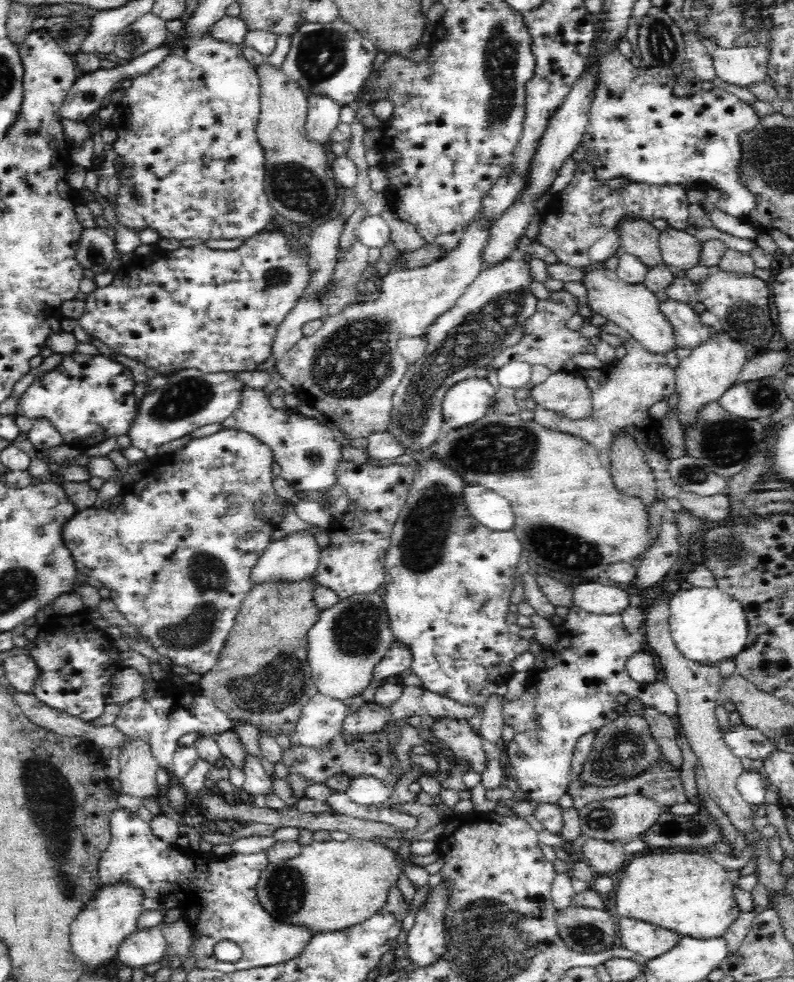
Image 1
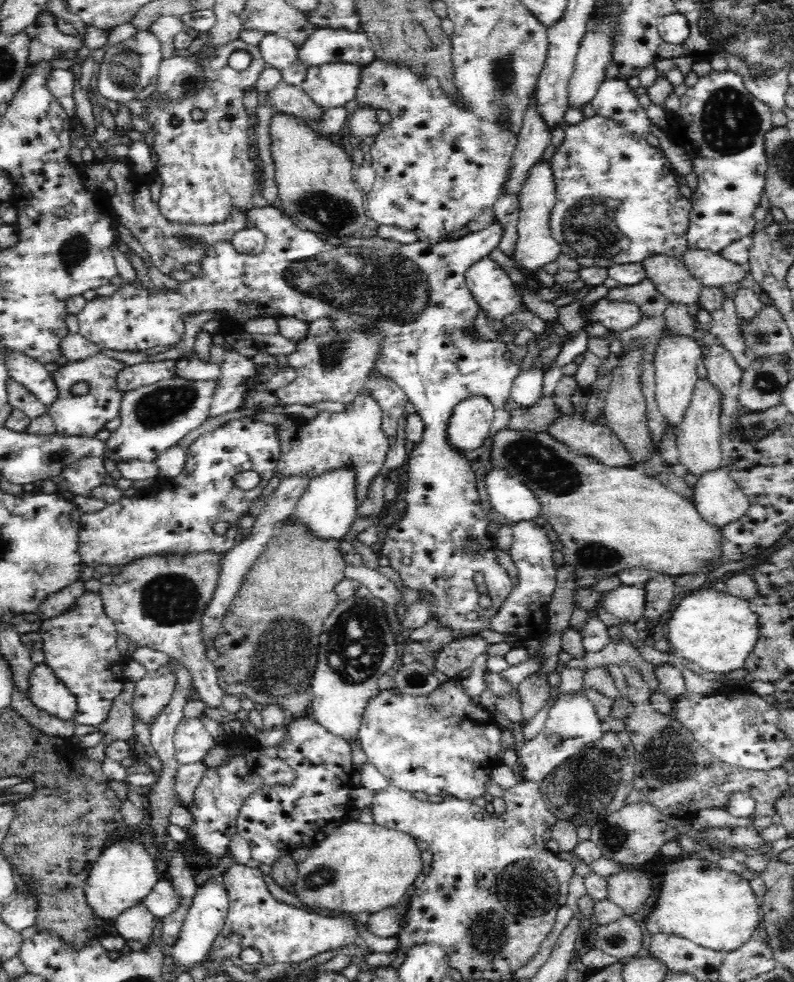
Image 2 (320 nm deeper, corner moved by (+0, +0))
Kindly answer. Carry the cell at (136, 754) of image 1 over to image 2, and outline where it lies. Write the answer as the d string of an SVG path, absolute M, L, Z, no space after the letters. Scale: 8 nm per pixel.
M164 663L134 683L133 712L142 722L153 722L172 698L176 675L170 669L170 663Z

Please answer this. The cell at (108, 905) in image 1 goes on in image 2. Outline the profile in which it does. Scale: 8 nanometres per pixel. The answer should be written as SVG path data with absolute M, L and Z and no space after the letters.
M124 835L106 847L98 860L91 865L84 888L86 906L98 918L104 920L118 918L122 912L142 903L159 880L156 862L146 851L144 844L136 838L136 835Z

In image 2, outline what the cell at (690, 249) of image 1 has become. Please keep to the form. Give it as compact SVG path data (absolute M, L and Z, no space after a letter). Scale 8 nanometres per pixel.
M687 248L680 258L684 265L686 265L687 270L690 271L690 274L694 276L698 282L702 283L703 286L708 287L720 288L724 286L724 284L735 285L746 276L746 271L748 269L746 265L736 264L720 255L720 252L710 252L709 249Z

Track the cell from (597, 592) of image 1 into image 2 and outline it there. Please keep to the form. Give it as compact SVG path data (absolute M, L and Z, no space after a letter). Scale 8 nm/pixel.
M621 585L604 593L599 604L610 614L636 623L638 618L643 616L646 606L646 589L638 585Z

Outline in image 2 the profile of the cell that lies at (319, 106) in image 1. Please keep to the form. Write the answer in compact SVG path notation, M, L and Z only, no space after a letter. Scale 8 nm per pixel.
M328 63L322 67L307 67L307 75L301 88L320 107L341 107L355 99L362 76L362 66L352 63Z

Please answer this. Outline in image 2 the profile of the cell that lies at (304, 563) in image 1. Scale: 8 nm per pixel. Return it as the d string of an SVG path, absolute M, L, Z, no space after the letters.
M346 466L340 470L320 474L320 478L308 483L304 496L300 498L297 508L290 516L291 522L295 522L299 526L306 526L315 538L342 540L358 516L359 503L356 497L356 480L356 470Z

